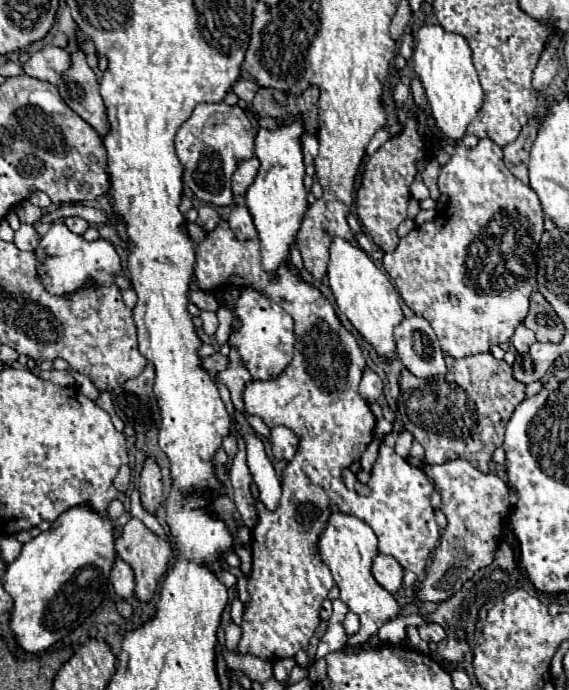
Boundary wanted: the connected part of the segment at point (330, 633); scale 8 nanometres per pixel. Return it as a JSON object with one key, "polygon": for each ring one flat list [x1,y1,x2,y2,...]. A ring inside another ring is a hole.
{"polygon":[[336,599,336,601,332,601,332,607,334,607,334,611,332,611,332,617,328,621,328,631,320,639,316,659,326,657,332,651,344,649,344,645,346,645,346,631,344,631,344,625,342,625,342,621,344,621,344,603,340,599]]}

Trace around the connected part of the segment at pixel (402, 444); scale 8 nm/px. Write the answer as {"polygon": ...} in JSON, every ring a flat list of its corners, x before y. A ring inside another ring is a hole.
{"polygon":[[400,431,398,433,398,439,396,439,396,453,400,455,400,457,408,457,410,455,410,443,412,443,412,437,410,437,410,433,408,431]]}

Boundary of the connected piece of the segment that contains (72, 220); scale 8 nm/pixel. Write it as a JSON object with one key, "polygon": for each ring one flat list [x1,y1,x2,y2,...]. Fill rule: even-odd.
{"polygon":[[68,217,68,219,64,219,64,225,66,225,72,233,76,233,76,235,82,235,82,233,88,229,88,223,86,223,84,219,80,219,80,217]]}

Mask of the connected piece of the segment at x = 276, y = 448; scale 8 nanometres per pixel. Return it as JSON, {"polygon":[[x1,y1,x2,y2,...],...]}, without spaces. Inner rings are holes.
{"polygon":[[272,427,270,443,272,443,272,451,274,451,276,459,292,461,292,457,298,451,300,437,292,429,288,429,288,427]]}

